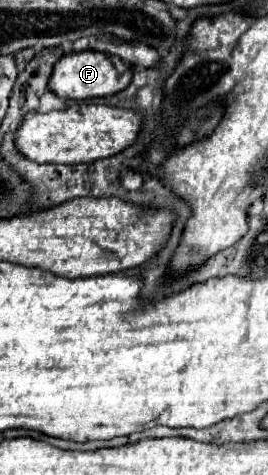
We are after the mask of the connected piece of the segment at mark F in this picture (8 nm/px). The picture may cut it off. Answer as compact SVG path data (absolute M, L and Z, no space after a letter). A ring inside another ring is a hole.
M77 51L77 53L67 53L57 61L49 77L49 89L61 99L83 101L91 97L107 97L119 93L129 85L129 81L131 81L131 69L119 57L101 51Z

